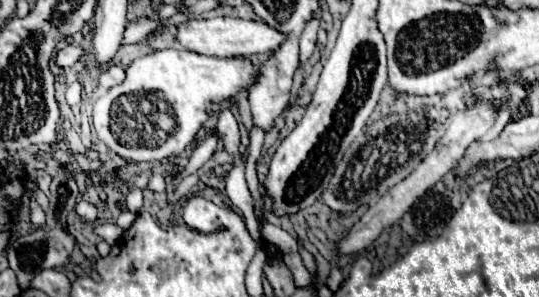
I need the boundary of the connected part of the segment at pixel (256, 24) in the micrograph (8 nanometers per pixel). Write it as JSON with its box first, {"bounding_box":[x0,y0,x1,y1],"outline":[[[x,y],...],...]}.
{"bounding_box":[175,17,285,57],"outline":[[[215,17],[215,19],[189,19],[177,27],[175,33],[177,41],[183,49],[209,55],[209,57],[239,57],[239,55],[253,55],[253,53],[269,53],[277,49],[285,35],[271,29],[263,21],[245,21],[233,17]]]}

